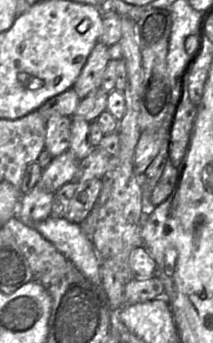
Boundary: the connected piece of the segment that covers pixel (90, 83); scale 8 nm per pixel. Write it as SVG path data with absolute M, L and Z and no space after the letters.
M99 41L72 87L81 100L101 87L102 77L110 60L109 47Z

